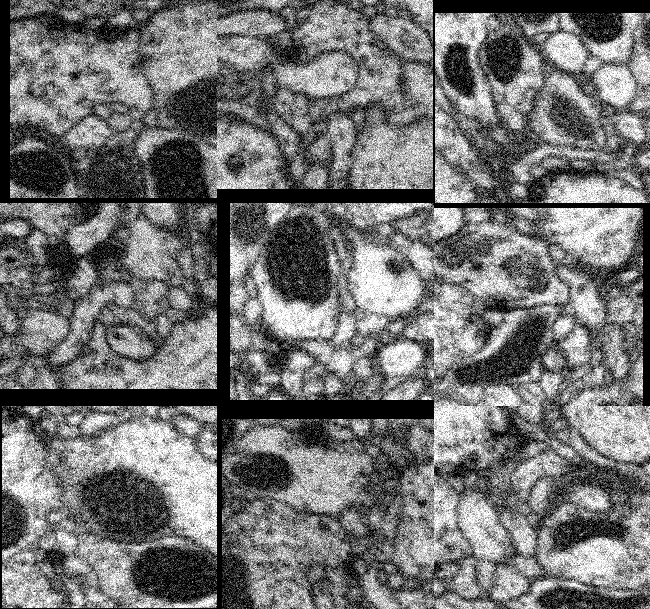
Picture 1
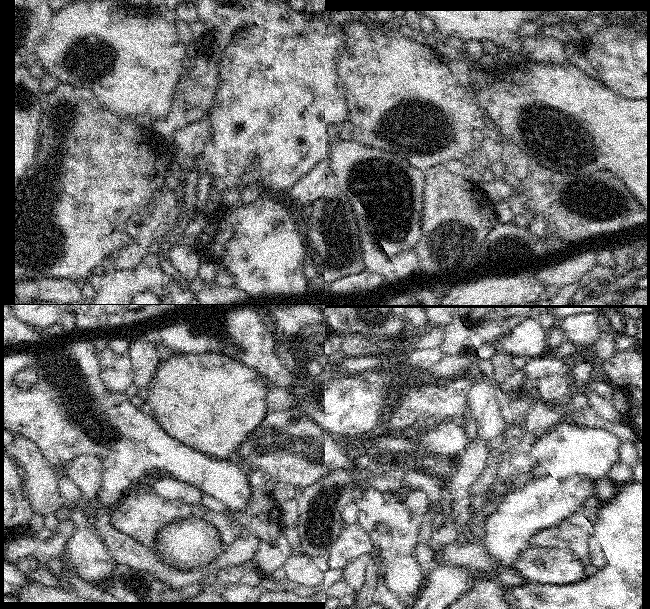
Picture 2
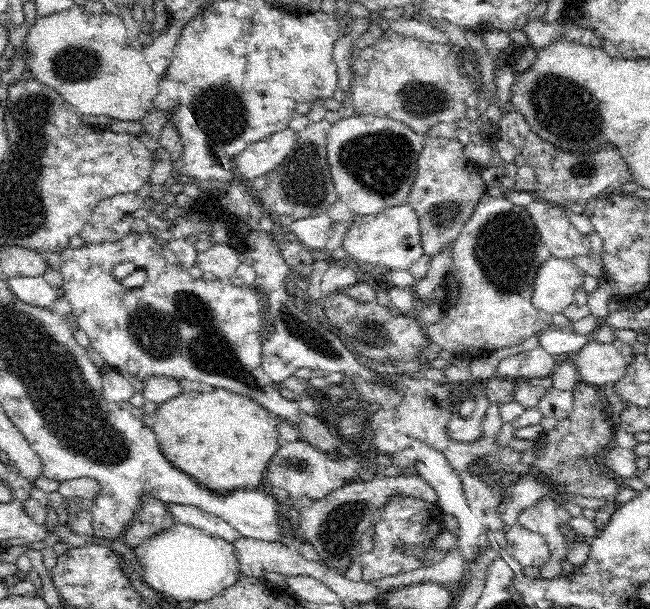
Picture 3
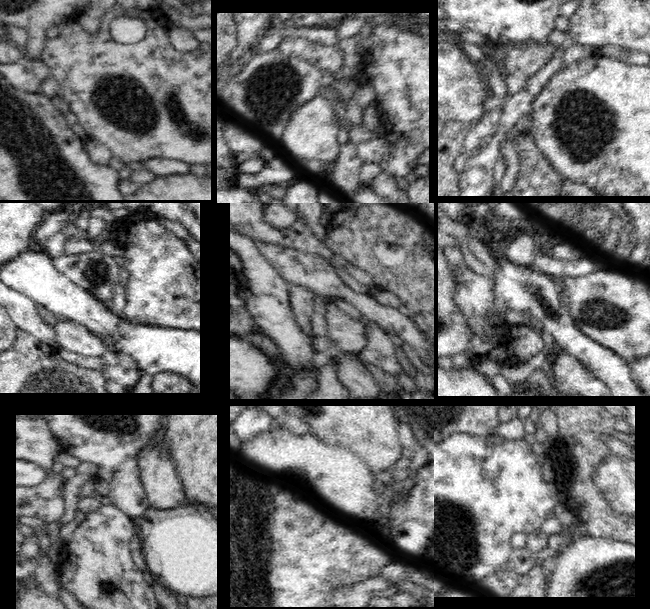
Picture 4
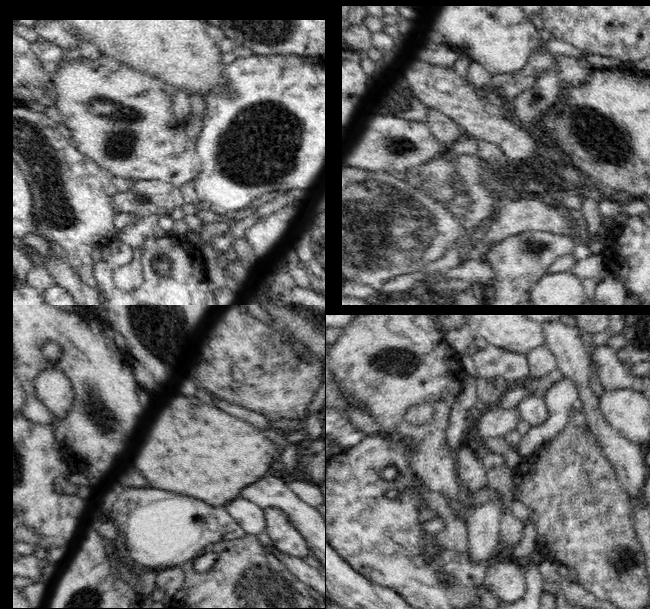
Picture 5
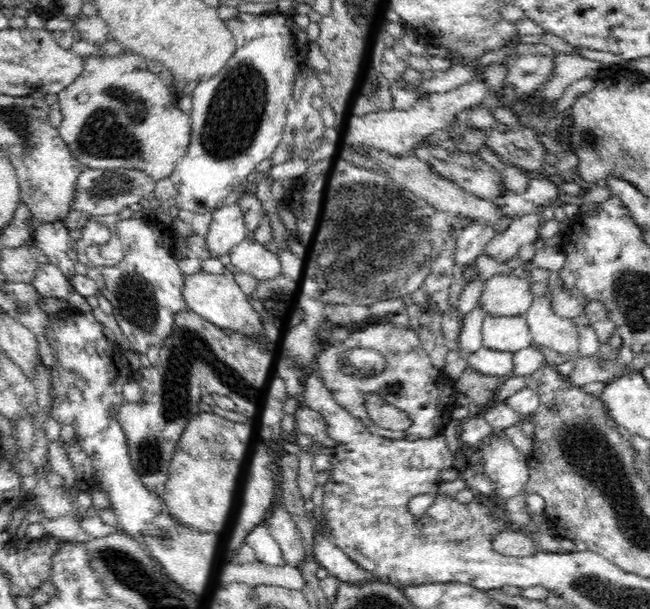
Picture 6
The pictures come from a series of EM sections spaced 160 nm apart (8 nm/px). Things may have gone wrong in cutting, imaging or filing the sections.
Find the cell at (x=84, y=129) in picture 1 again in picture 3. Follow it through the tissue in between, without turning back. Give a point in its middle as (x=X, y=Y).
(x=262, y=158)

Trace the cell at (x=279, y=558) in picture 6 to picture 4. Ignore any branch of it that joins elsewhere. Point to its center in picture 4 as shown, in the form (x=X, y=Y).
(x=23, y=311)

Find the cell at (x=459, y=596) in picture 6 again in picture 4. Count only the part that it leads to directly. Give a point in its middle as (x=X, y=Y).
(x=238, y=366)

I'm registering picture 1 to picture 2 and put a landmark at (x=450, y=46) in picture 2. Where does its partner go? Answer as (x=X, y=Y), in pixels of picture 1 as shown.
(x=44, y=429)

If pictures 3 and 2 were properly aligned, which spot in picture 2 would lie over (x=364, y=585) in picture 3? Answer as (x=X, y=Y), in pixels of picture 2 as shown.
(x=337, y=569)

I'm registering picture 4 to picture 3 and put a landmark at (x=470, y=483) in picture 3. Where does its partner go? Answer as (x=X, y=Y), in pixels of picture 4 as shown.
(x=280, y=267)

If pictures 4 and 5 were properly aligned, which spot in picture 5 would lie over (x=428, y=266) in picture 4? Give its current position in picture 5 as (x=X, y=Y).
(x=616, y=522)

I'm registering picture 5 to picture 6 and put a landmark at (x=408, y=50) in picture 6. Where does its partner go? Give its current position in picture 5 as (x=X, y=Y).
(x=440, y=59)

